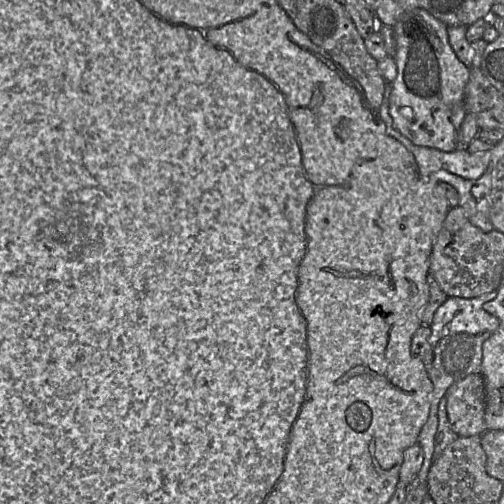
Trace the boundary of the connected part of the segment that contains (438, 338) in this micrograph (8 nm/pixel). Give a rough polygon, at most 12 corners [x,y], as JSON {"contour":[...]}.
{"contour":[[497,291],[448,297],[430,325],[434,357],[416,477],[433,463],[438,406],[448,388],[480,373],[482,345],[499,327],[483,309]]}

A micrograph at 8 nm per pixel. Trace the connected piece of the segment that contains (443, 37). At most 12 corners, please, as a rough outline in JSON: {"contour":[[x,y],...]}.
{"contour":[[428,11],[393,27],[393,127],[458,149],[470,68]]}

